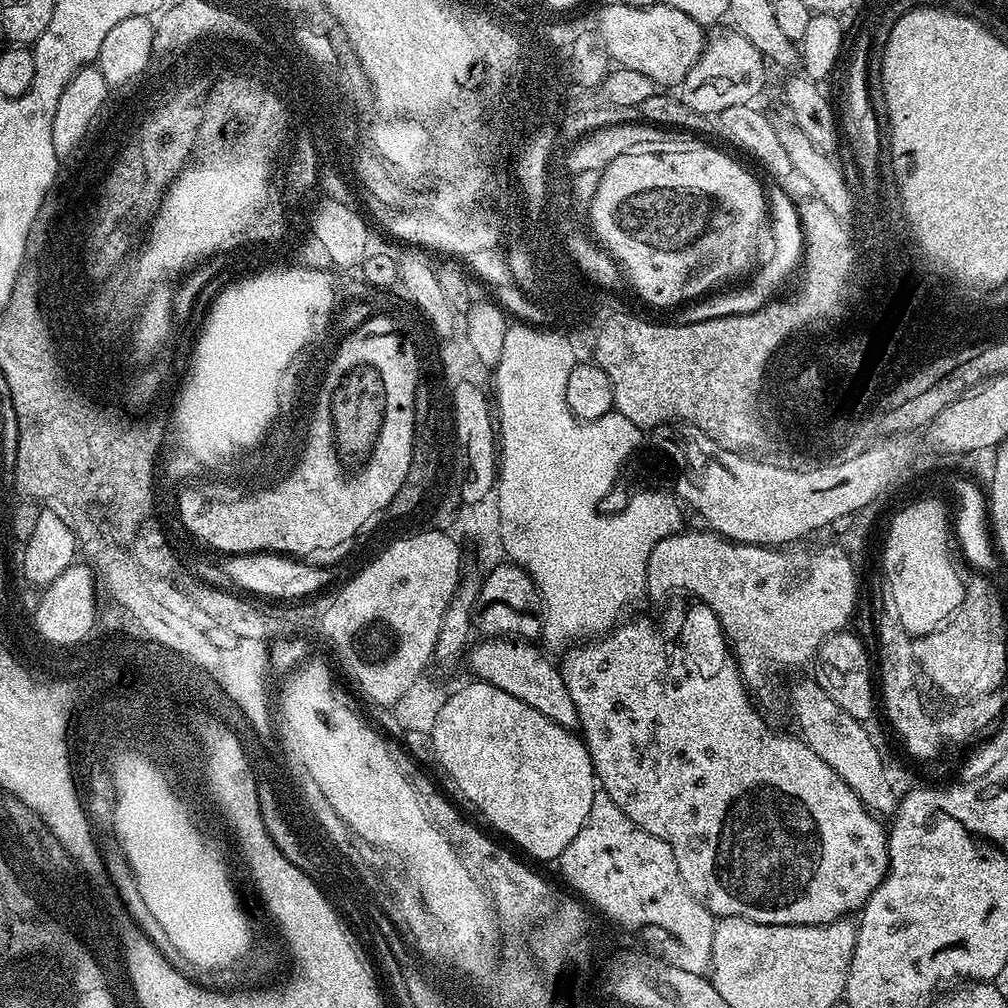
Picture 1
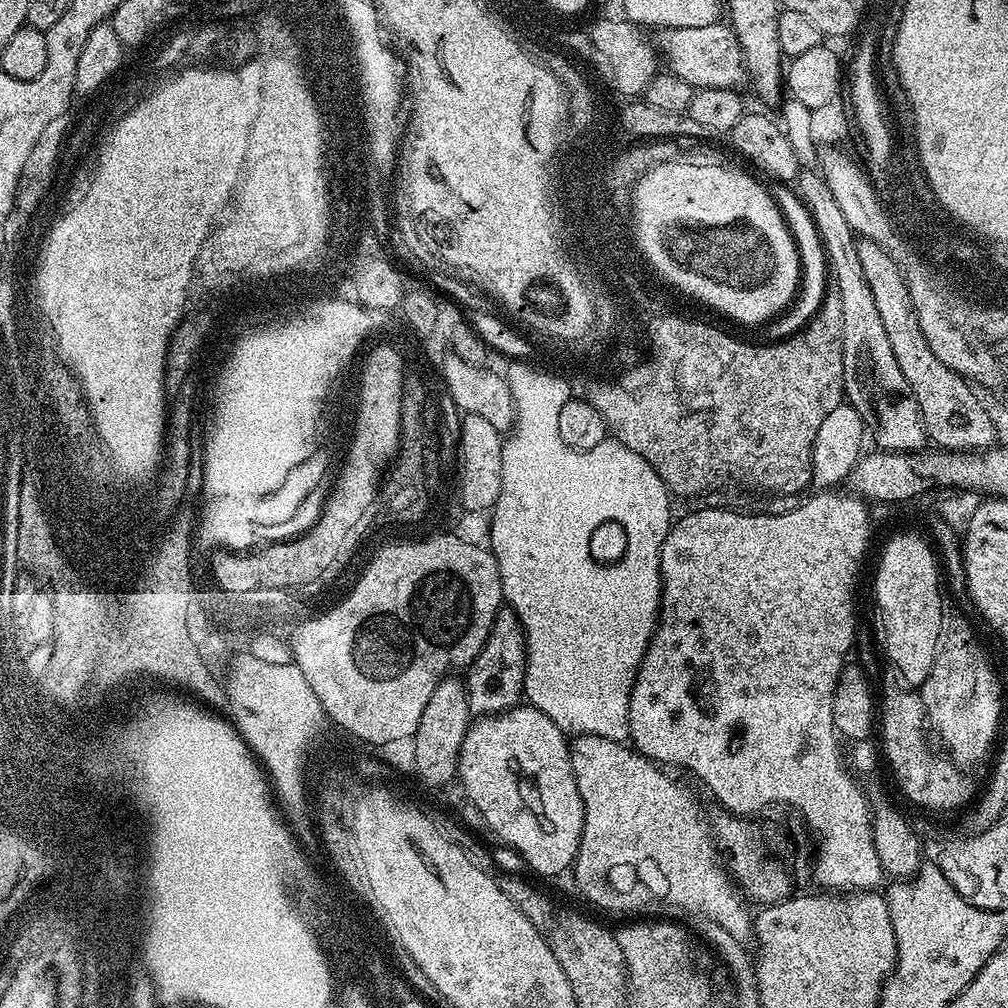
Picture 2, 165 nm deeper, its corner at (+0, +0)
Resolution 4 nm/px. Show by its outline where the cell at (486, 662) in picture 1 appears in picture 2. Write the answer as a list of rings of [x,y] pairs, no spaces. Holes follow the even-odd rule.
[[[577,736],[571,741],[570,751],[584,807],[584,829],[574,865],[579,895],[593,901],[597,909],[605,908],[608,912],[632,912],[638,906],[644,908],[655,900],[665,900],[701,912],[705,921],[726,928],[735,940],[751,941],[754,916],[751,911],[748,913],[749,901],[730,875],[695,794],[686,785],[671,780],[657,761],[640,755],[627,743],[601,736]]]

